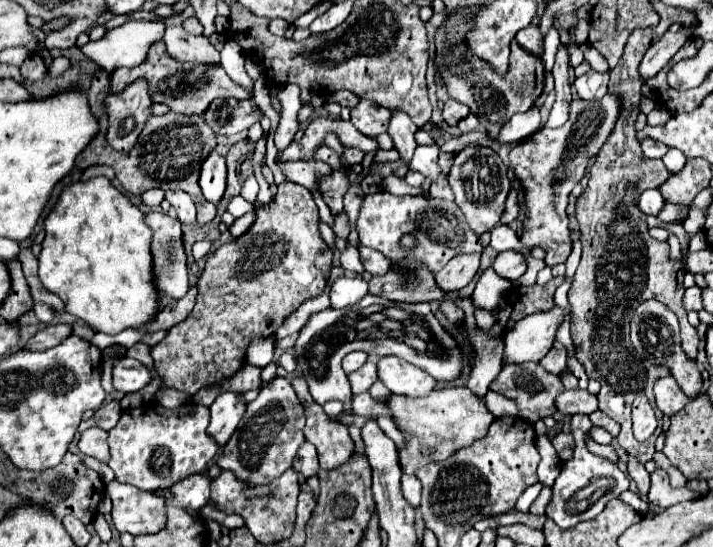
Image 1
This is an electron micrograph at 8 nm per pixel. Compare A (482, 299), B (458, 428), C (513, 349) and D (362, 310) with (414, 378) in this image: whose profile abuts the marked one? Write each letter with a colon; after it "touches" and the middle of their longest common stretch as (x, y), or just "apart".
A: apart
B: touches (412, 397)
C: apart
D: touches (412, 364)

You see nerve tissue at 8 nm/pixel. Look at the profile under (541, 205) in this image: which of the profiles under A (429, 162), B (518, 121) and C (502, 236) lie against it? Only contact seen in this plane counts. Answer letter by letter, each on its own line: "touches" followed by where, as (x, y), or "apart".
A: apart
B: touches (527, 137)
C: touches (522, 241)

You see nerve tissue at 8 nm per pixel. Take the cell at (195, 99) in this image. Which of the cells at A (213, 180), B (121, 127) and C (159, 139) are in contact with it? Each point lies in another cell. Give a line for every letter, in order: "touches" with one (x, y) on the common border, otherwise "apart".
A: apart
B: touches (135, 80)
C: touches (187, 114)

